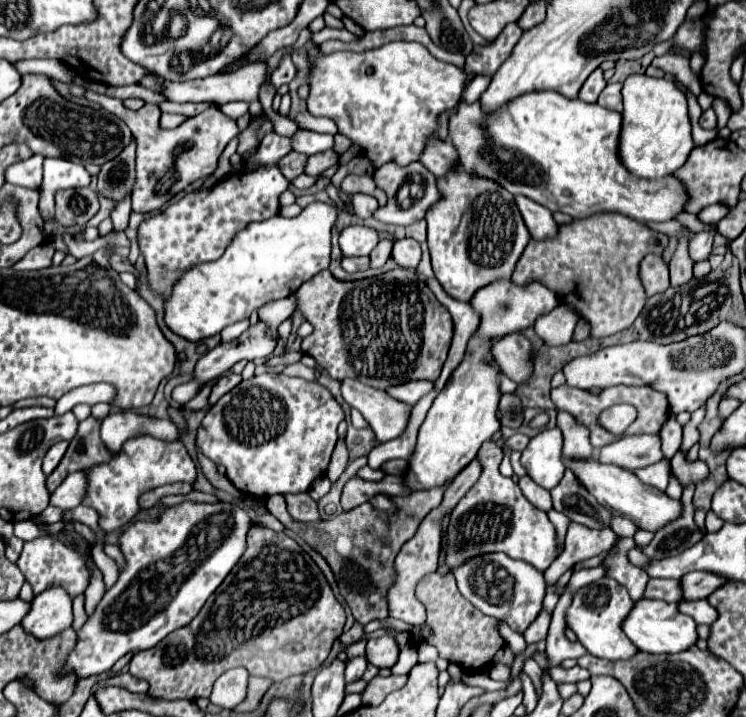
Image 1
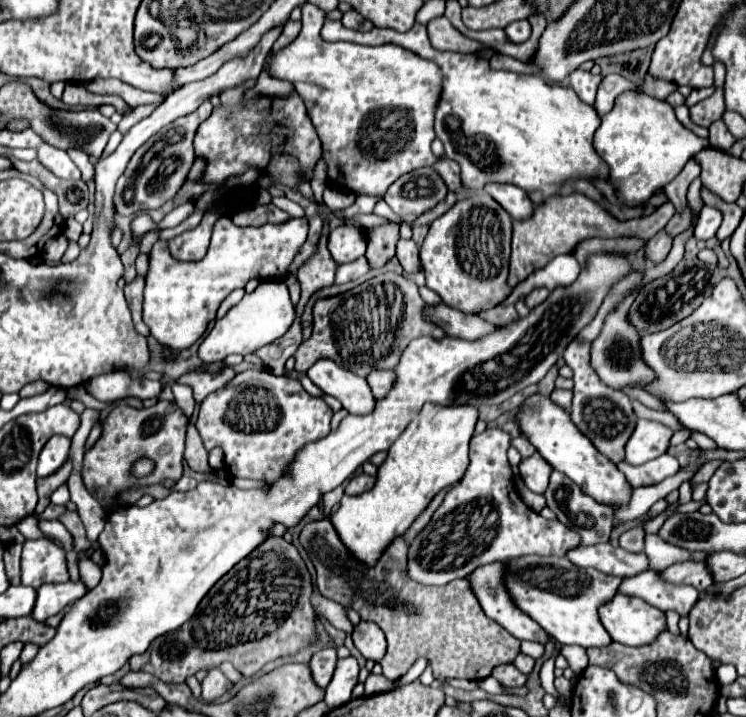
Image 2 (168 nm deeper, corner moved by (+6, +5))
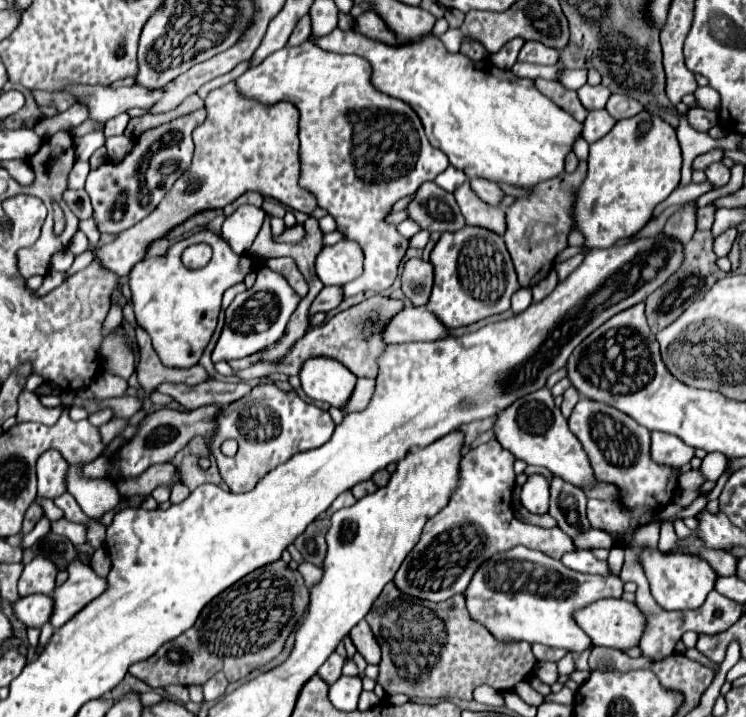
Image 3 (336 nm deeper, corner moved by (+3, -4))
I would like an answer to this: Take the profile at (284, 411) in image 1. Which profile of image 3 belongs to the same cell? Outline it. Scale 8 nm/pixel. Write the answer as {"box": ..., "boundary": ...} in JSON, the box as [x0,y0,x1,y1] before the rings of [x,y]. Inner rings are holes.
{"box":[209,384,335,492],"boundary":[[[259,384],[241,400],[221,408],[209,452],[215,456],[221,478],[227,482],[231,492],[249,492],[267,472],[287,462],[297,452],[323,446],[333,436],[333,430],[335,424],[329,412],[303,402],[297,392],[283,392],[273,384]],[[227,438],[235,438],[239,442],[239,450],[233,458],[223,456],[219,450]]]}

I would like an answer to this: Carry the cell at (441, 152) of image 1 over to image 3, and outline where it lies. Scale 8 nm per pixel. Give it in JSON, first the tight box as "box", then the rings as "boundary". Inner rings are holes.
{"box":[455,180,505,232],"boundary":[[[469,180],[461,184],[455,192],[455,200],[467,220],[467,224],[477,224],[483,228],[493,228],[493,232],[505,232],[505,212],[501,208],[493,208],[485,204],[471,188]]]}

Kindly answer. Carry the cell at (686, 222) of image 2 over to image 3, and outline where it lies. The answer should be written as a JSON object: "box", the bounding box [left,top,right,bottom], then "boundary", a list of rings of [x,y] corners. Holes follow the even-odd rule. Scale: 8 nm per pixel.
{"box":[697,204,715,230],"boundary":[[[711,204],[705,208],[699,208],[697,210],[697,230],[709,230],[713,224],[713,214],[715,214],[715,208]]]}

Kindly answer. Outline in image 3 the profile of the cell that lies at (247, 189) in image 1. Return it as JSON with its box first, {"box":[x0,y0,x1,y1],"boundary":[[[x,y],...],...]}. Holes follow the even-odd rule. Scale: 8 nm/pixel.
{"box":[181,244,211,268],"boundary":[[[193,244],[189,248],[185,248],[183,256],[181,256],[181,262],[187,266],[187,268],[203,268],[207,266],[211,260],[211,248],[209,244]]]}

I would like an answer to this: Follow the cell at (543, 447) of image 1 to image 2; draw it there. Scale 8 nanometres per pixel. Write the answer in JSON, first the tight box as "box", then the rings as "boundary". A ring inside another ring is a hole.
{"box":[518,453,552,493],"boundary":[[[538,453],[528,457],[528,459],[522,459],[518,467],[520,467],[520,477],[530,491],[534,491],[534,493],[546,491],[552,467],[544,459],[540,459]]]}

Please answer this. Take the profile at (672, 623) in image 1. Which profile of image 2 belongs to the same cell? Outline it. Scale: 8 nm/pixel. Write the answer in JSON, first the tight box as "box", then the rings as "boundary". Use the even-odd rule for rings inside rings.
{"box":[598,591,666,647],"boundary":[[[620,591],[610,603],[598,607],[598,617],[612,641],[630,647],[652,643],[666,629],[666,617],[662,611],[644,599],[622,595]]]}

